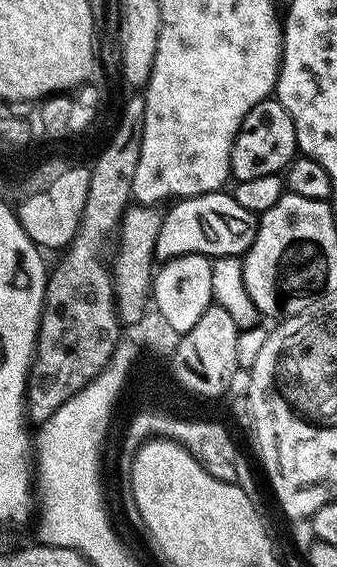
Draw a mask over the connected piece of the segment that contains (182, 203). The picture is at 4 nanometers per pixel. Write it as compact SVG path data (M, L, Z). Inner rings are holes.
M220 191L217 193L202 193L196 197L185 197L176 200L171 207L171 210L166 210L163 213L161 231L157 231L155 255L160 262L172 261L175 257L189 255L190 253L199 253L202 257L212 259L217 257L242 257L253 243L257 224L256 214L245 211L245 207L241 207L241 203L237 203L237 199L230 192Z

